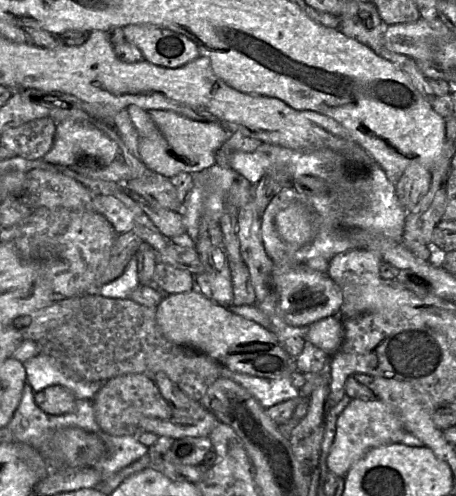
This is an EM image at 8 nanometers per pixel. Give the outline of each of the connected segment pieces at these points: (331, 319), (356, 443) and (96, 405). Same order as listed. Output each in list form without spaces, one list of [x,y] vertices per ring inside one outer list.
[[[329,316],[309,325],[305,339],[331,357],[341,348],[344,341],[341,319],[338,316]]]
[[[351,399],[339,414],[336,433],[331,445],[327,466],[329,471],[344,478],[352,464],[371,448],[400,443],[406,430],[395,411],[380,399]]]
[[[143,374],[115,376],[100,385],[93,399],[93,411],[102,431],[112,436],[133,436],[141,433],[139,422],[143,418],[168,420],[173,413],[168,402],[154,382]]]

